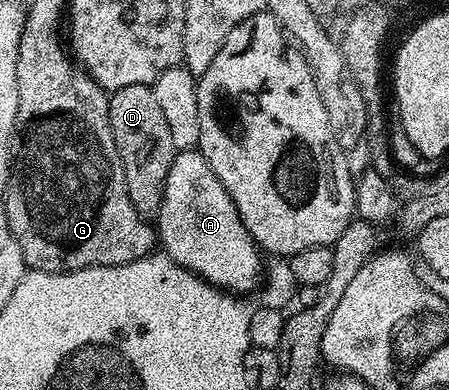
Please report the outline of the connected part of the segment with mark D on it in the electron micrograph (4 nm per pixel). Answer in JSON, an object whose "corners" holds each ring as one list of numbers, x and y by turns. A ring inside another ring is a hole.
{"corners":[[146,83,126,85,111,92,108,124,114,155,120,170,124,172,126,193,134,209,145,217,159,216,166,177,170,173,170,165,176,160,178,148,174,145,174,137,170,137,170,125,166,125,166,116,154,98,151,86]]}

